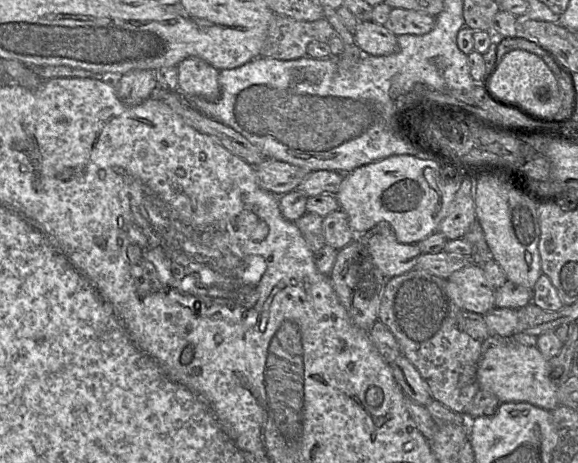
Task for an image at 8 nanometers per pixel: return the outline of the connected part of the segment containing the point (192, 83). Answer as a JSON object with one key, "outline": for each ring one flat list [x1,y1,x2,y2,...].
{"outline":[[188,57,177,66,178,89,186,97,201,97,207,101,217,101,221,96,218,80,219,72,212,65,198,57]]}

